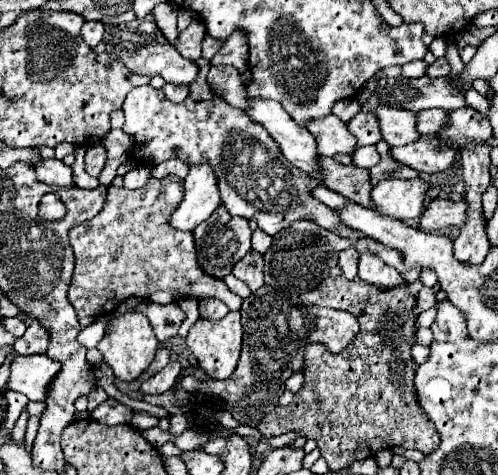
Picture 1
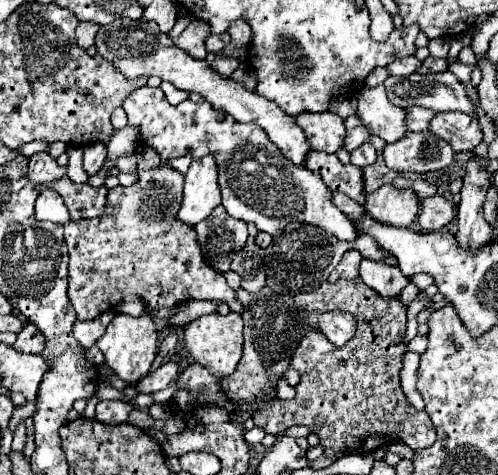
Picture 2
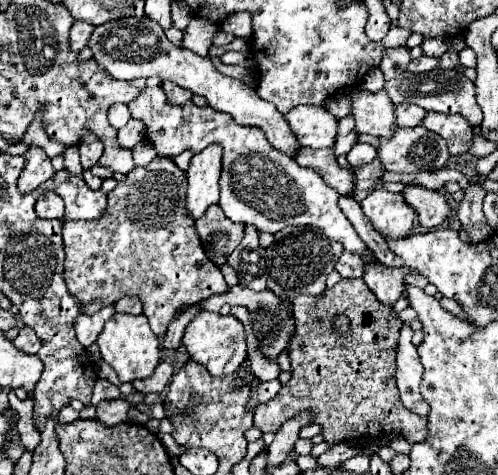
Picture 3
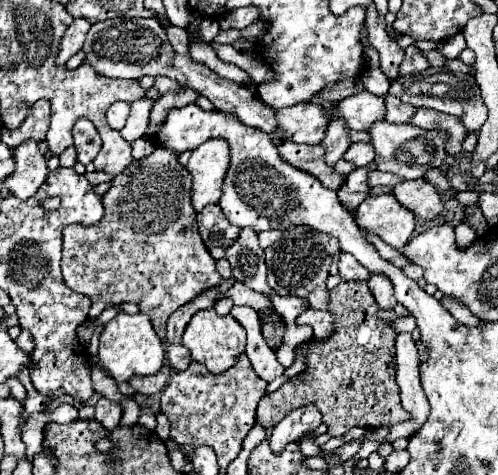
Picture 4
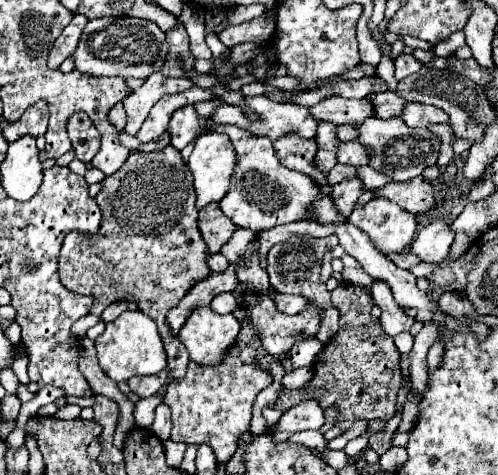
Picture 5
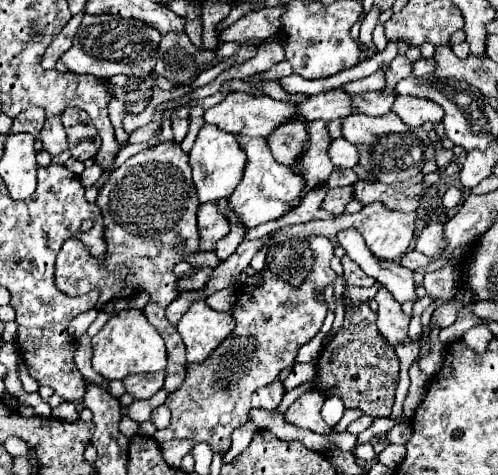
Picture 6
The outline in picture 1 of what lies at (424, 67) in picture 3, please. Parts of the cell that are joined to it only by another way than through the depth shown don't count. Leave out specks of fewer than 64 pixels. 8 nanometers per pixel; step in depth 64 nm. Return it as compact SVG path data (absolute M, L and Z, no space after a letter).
M438 58L434 64L430 64L428 76L430 76L430 78L444 78L444 76L450 76L450 64L448 64L448 60L446 60L446 58Z

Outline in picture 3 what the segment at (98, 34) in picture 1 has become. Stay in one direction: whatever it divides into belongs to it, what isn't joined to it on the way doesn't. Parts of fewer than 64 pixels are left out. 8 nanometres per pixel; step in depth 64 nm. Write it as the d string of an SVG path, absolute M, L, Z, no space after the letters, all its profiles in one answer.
M78 20L78 22L72 26L72 30L70 30L72 50L74 50L74 52L80 52L82 48L86 48L86 46L88 46L88 40L90 40L90 36L92 36L92 32L94 32L94 26L92 26L92 24Z

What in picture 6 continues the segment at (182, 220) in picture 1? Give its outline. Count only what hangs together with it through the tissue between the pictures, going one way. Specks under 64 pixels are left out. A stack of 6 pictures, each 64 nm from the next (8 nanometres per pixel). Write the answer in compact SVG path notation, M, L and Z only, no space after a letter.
M204 124L190 152L190 168L194 174L194 186L196 186L200 204L228 198L236 188L236 184L240 182L240 176L244 172L244 162L246 162L246 154L238 146L234 134L222 132L212 124Z

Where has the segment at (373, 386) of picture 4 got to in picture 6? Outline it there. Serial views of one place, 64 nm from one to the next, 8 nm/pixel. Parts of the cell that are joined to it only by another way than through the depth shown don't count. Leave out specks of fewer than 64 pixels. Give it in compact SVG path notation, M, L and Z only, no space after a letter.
M368 302L358 304L350 312L346 312L340 330L330 338L320 356L318 356L318 382L314 390L318 390L324 398L336 394L344 400L346 410L358 408L366 416L390 416L394 404L394 392L398 384L398 356L380 336L376 328L376 314L370 310Z

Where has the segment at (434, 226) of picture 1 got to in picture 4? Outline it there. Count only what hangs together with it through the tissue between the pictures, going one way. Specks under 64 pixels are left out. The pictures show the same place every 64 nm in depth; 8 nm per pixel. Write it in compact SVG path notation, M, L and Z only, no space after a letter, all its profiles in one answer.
M424 178L408 180L394 186L394 196L400 200L402 206L406 206L408 210L412 210L416 216L424 220L434 220L444 210L444 204L436 188Z

